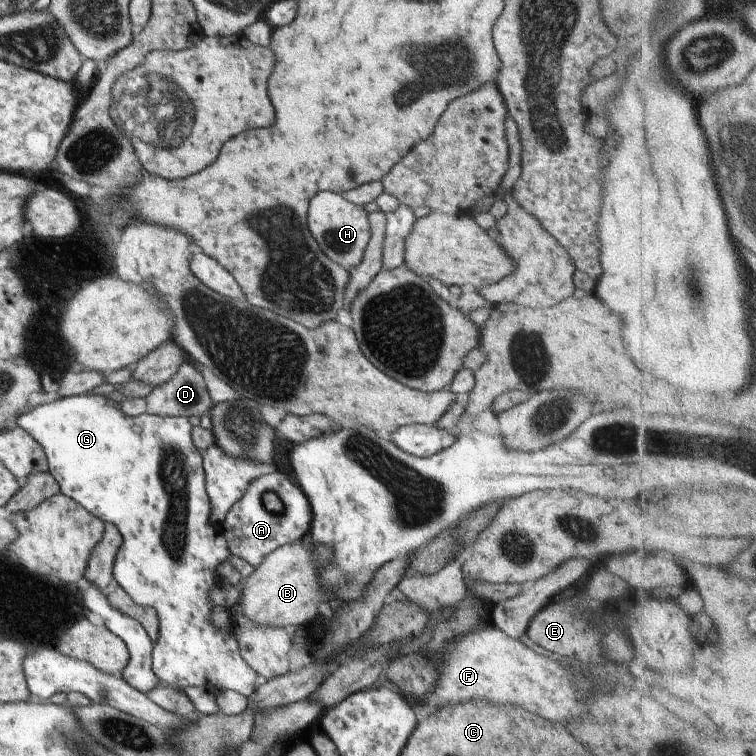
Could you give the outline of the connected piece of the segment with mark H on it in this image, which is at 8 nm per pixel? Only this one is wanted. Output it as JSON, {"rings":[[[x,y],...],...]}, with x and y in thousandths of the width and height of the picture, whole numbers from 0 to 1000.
{"rings":[[[421,254],[410,265],[407,278],[407,302],[418,320],[423,323],[426,333],[450,349],[456,356],[466,357],[471,349],[476,349],[481,341],[481,331],[491,315],[487,284],[480,272],[458,265],[451,257],[442,254]]]}

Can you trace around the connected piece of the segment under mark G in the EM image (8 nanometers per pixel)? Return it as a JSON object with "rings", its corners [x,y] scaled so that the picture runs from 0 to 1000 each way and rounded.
{"rings":[[[114,520],[98,524],[79,524],[75,529],[69,532],[36,541],[33,545],[29,545],[29,548],[24,548],[21,553],[16,553],[13,565],[19,566],[26,563],[26,566],[34,569],[48,585],[56,587],[56,593],[58,593],[58,598],[61,598],[63,606],[65,626],[71,631],[77,643],[79,643],[82,652],[103,664],[103,667],[107,667],[114,675],[124,679],[139,692],[152,693],[159,706],[161,706],[161,722],[159,722],[153,741],[151,742],[149,759],[152,771],[167,782],[167,786],[169,786],[177,799],[190,802],[190,804],[204,804],[209,811],[212,825],[209,849],[202,852],[201,886],[204,886],[204,892],[212,897],[212,903],[241,914],[249,910],[249,907],[269,909],[282,918],[294,913],[311,913],[327,923],[331,923],[340,911],[340,907],[345,903],[343,893],[339,886],[320,870],[320,865],[317,865],[317,852],[315,852],[315,841],[312,841],[312,836],[308,831],[306,829],[300,835],[295,835],[284,829],[278,821],[278,812],[283,799],[280,799],[278,794],[276,783],[294,771],[294,767],[288,763],[287,750],[292,745],[299,743],[302,738],[308,734],[303,717],[295,709],[291,696],[286,696],[278,690],[280,669],[278,669],[278,656],[275,656],[275,651],[272,651],[269,601],[257,590],[257,585],[254,585],[254,566],[257,566],[257,560],[259,560],[259,556],[249,550],[246,550],[246,553],[243,553],[243,550],[212,550],[212,548],[198,548],[196,545],[179,552],[169,550],[159,542],[157,533],[146,529],[143,524]]]}

